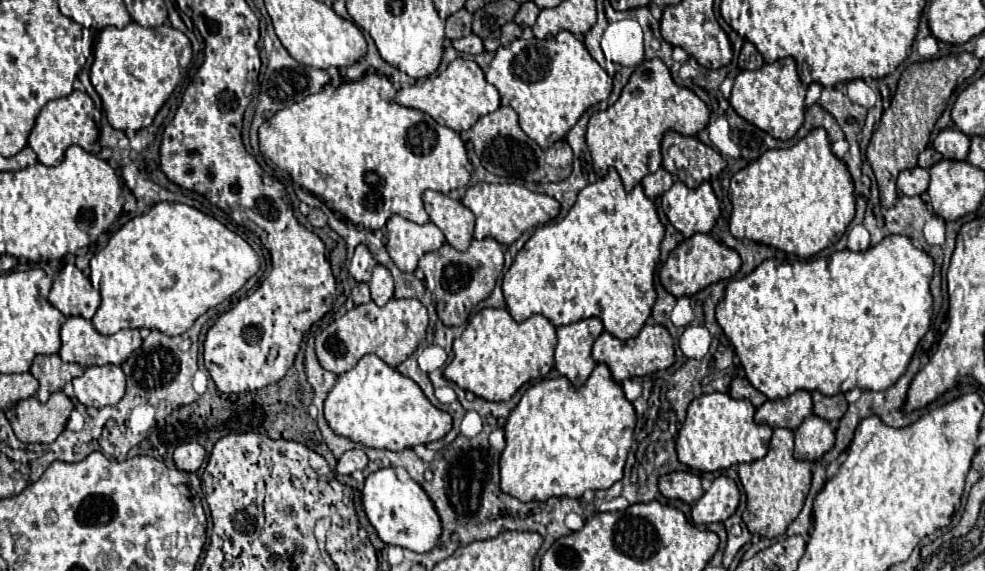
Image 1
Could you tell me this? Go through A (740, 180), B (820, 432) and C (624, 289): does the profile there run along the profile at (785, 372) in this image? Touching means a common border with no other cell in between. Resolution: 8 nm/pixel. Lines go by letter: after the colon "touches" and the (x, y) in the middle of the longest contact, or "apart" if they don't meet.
A: touches (807, 258)
B: apart
C: apart

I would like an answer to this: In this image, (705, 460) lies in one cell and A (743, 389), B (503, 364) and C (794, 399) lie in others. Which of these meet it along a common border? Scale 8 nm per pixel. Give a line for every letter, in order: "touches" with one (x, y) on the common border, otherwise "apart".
A: touches (743, 399)
B: apart
C: touches (760, 423)

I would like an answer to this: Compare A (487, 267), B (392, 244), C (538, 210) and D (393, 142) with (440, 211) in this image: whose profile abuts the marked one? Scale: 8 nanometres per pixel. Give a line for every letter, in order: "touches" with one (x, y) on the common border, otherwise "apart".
A: touches (458, 249)
B: touches (439, 229)
C: touches (473, 215)
D: touches (422, 199)

